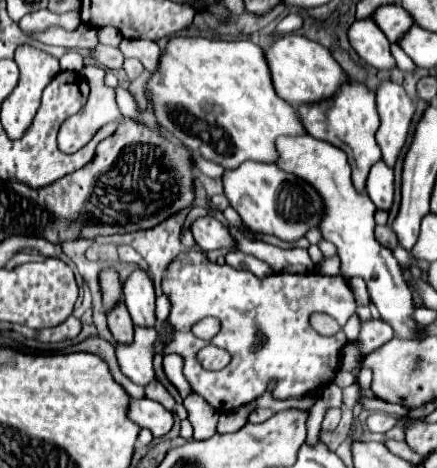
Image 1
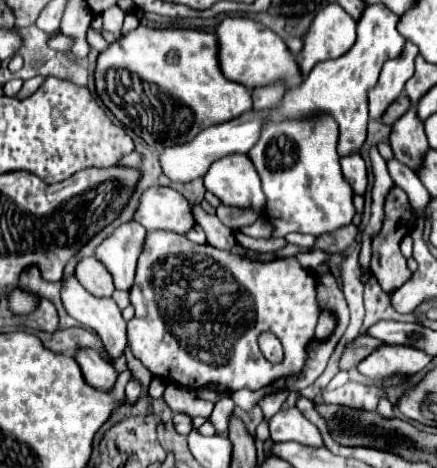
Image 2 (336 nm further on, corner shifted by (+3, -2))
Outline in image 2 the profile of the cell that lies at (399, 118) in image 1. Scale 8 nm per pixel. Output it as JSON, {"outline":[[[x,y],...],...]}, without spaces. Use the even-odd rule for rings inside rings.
{"outline":[[[407,41],[403,53],[383,65],[379,83],[375,85],[375,89],[369,91],[369,119],[381,119],[387,107],[399,97],[407,79],[411,79],[413,75],[413,63],[417,53],[419,49]]]}

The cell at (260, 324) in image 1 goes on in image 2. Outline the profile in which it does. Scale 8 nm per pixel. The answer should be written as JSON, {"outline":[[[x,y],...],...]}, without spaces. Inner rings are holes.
{"outline":[[[153,231],[147,233],[145,249],[137,263],[135,285],[129,291],[131,303],[135,307],[135,317],[127,325],[127,341],[133,355],[157,377],[165,377],[167,381],[179,383],[187,389],[203,389],[207,385],[219,385],[229,395],[239,389],[263,389],[281,377],[289,377],[301,373],[309,355],[309,345],[315,339],[315,325],[319,319],[319,303],[317,303],[317,287],[315,277],[307,269],[303,269],[295,257],[289,259],[273,259],[269,263],[245,261],[245,257],[229,257],[229,253],[221,253],[211,245],[195,245],[185,235]],[[217,299],[217,347],[209,341],[207,345],[195,343],[195,335],[199,335],[201,327],[213,327],[209,323],[209,309]],[[271,331],[283,343],[285,359],[275,365],[269,363],[257,339],[261,333]]]}

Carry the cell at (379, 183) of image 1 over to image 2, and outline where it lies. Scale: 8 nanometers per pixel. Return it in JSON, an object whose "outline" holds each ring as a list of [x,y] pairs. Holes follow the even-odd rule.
{"outline":[[[353,153],[349,157],[343,157],[341,159],[341,169],[343,169],[343,175],[349,181],[351,189],[357,195],[365,195],[369,179],[367,179],[367,165],[365,165],[363,157],[359,153]]]}

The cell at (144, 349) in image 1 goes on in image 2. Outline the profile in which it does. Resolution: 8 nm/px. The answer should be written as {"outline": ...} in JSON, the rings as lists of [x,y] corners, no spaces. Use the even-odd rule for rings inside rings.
{"outline":[[[71,277],[69,281],[63,283],[61,299],[63,299],[67,313],[73,319],[77,319],[81,325],[85,325],[101,335],[103,345],[113,359],[125,355],[127,321],[123,319],[121,309],[117,307],[117,303],[113,299],[93,297],[79,285],[79,281],[75,277]]]}

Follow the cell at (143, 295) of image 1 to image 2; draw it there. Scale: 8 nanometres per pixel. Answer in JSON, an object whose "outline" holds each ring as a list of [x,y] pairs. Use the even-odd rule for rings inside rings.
{"outline":[[[125,223],[115,229],[111,237],[107,237],[95,251],[97,259],[111,273],[115,287],[121,291],[129,291],[133,287],[137,259],[143,251],[147,231],[137,223]]]}

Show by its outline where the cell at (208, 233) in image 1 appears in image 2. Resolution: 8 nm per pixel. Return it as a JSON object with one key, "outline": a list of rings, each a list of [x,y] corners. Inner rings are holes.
{"outline":[[[151,187],[143,193],[135,221],[147,231],[173,231],[189,233],[197,223],[193,217],[193,205],[171,187]]]}

